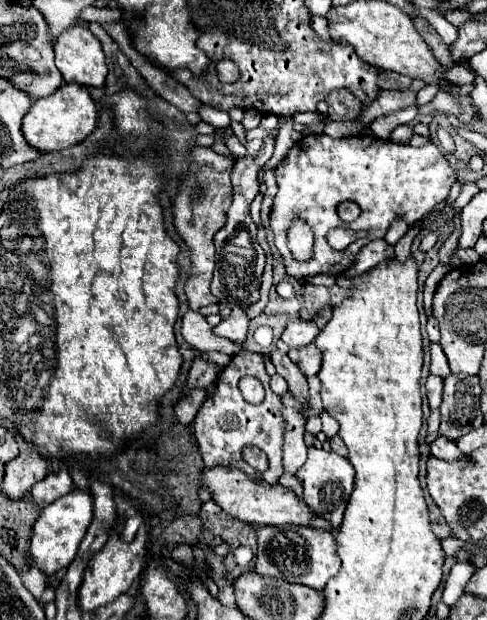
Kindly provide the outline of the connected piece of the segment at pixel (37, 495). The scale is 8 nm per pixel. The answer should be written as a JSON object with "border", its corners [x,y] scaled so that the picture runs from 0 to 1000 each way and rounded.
{"border":[[[127,752],[127,758],[119,765],[99,761],[99,768],[86,777],[74,777],[62,790],[66,800],[66,813],[86,823],[90,816],[107,813],[111,806],[136,800],[140,794],[148,794],[148,771],[140,765],[140,758]]]}

